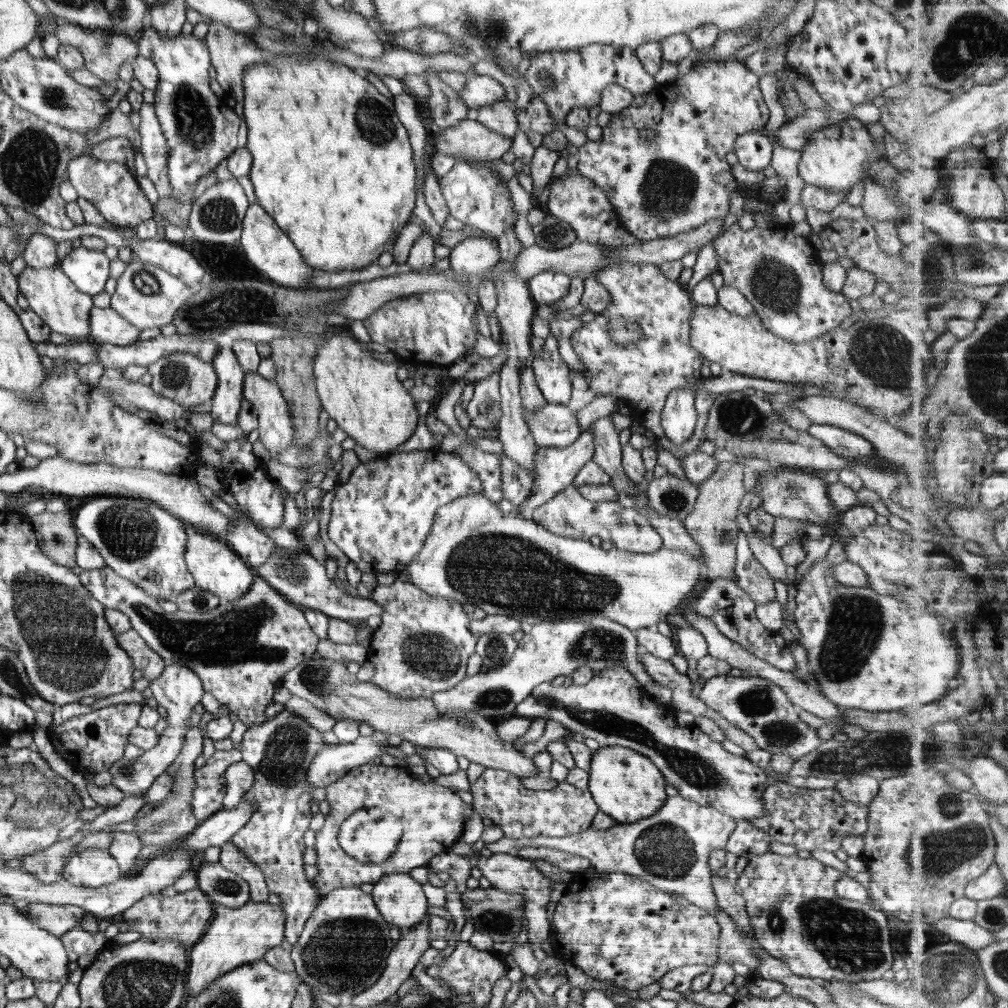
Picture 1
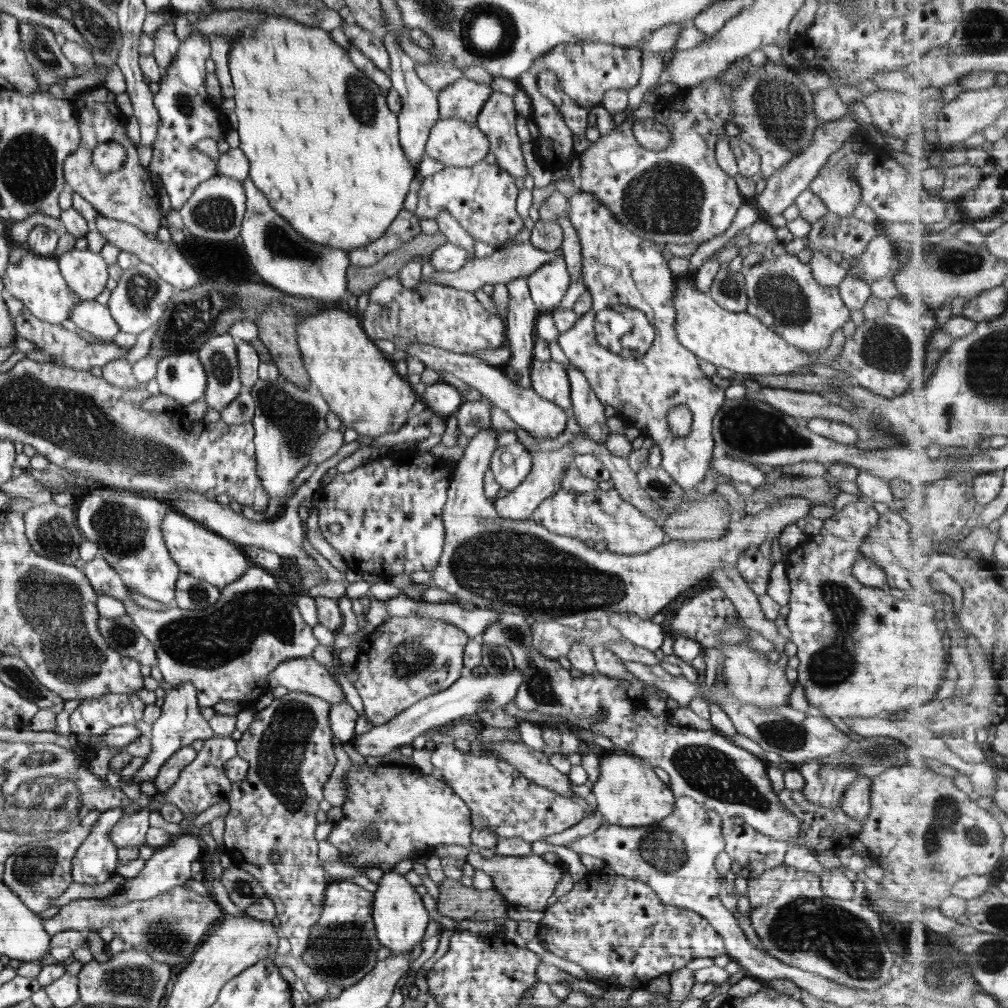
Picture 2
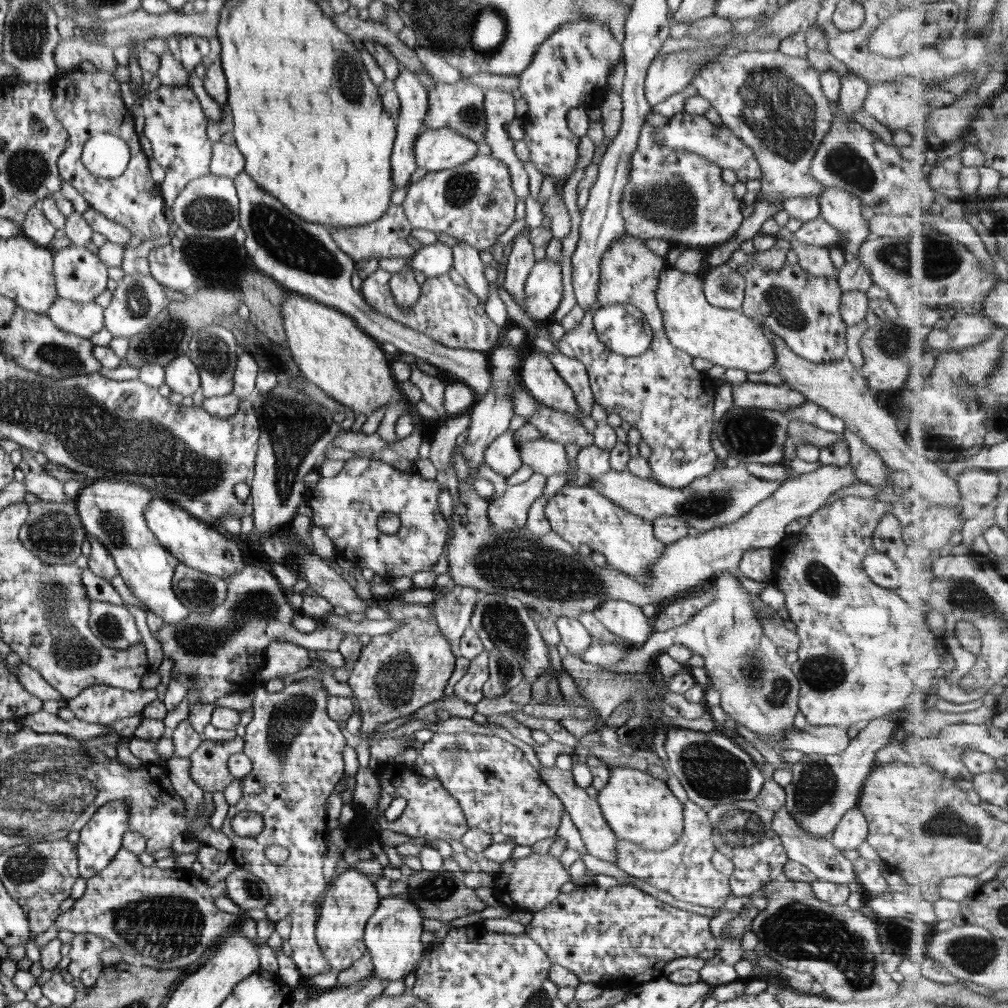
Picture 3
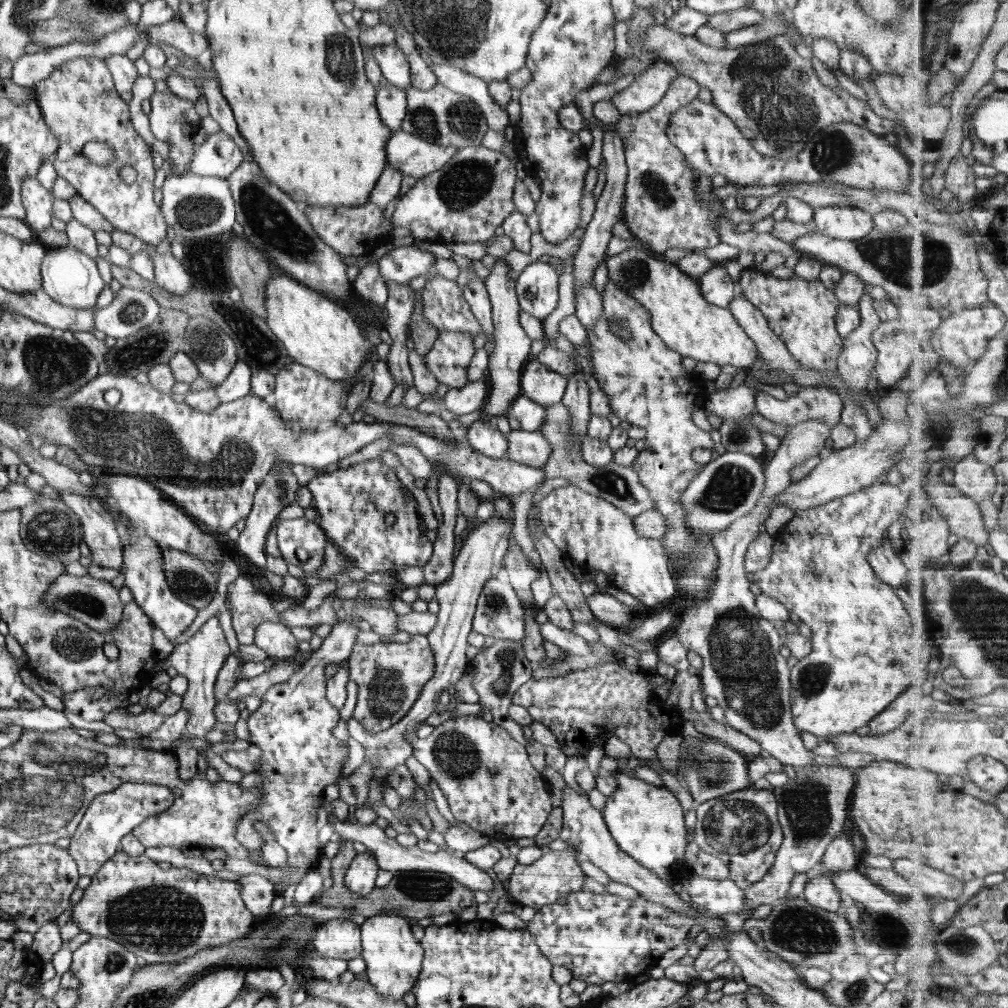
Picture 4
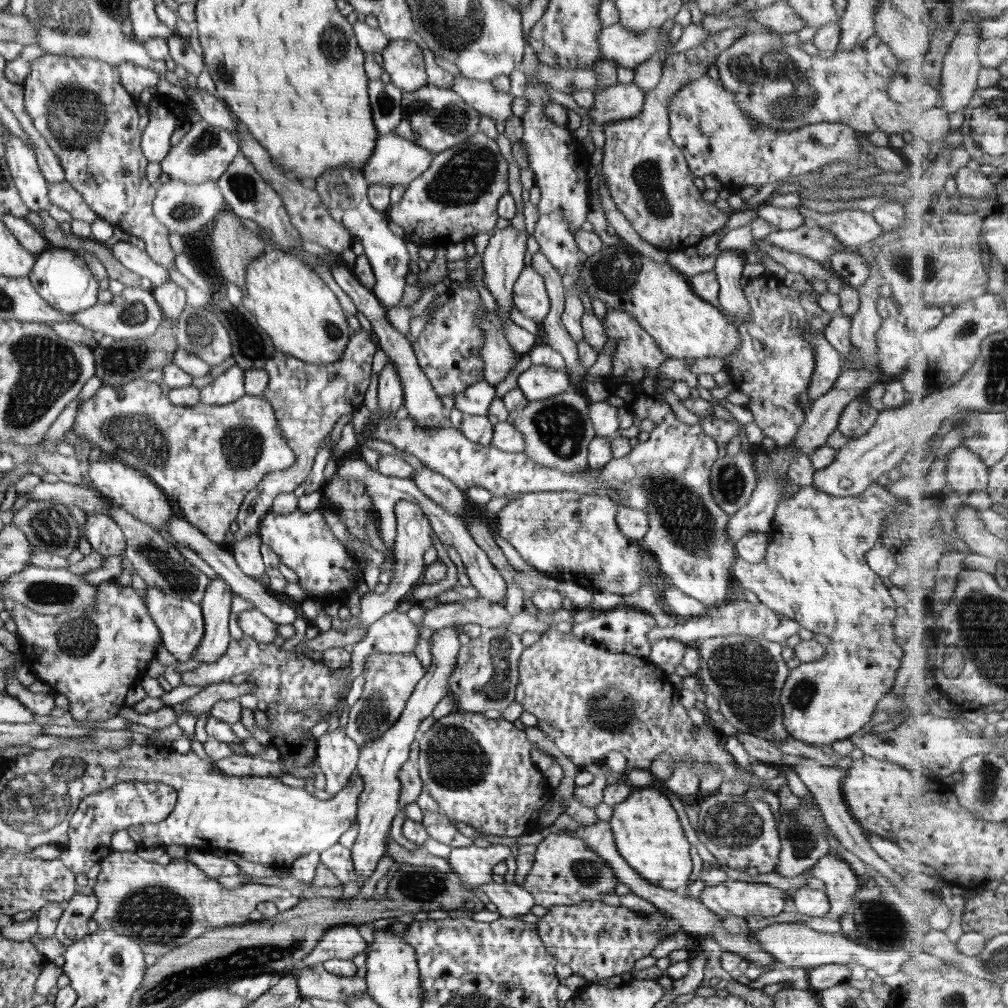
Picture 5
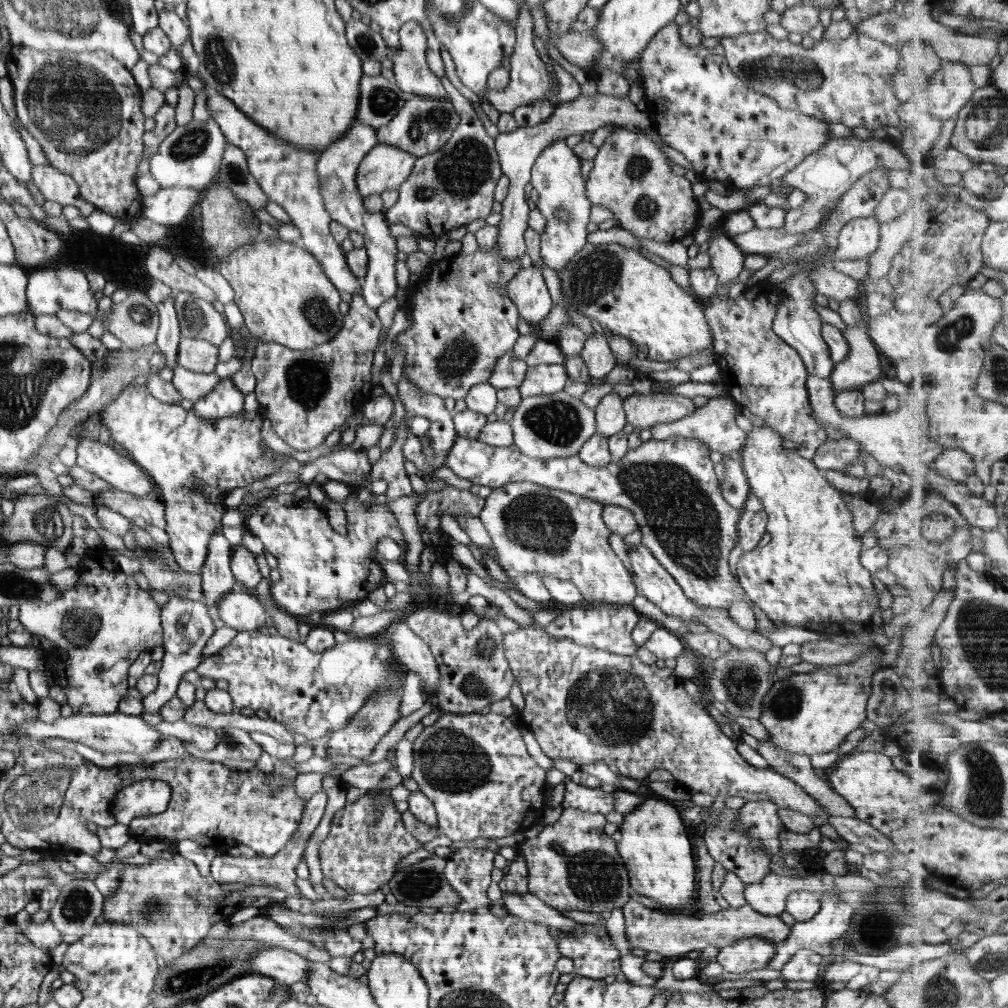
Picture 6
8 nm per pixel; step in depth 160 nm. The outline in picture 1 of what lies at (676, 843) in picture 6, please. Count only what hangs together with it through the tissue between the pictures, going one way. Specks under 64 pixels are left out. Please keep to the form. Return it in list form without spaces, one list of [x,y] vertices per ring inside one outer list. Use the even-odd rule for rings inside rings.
[[[602,746],[594,751],[590,759],[588,791],[593,796],[600,811],[615,819],[618,824],[632,824],[643,818],[654,816],[664,806],[667,795],[664,791],[665,778],[646,756],[622,746]]]

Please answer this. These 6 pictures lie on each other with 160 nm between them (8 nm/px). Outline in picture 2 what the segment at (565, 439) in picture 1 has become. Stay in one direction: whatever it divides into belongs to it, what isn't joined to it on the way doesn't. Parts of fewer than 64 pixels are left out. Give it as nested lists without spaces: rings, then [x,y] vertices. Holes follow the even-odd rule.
[[[410,343],[405,352],[408,357],[418,358],[420,362],[425,364],[426,368],[435,369],[439,372],[451,372],[468,386],[476,388],[483,398],[491,400],[500,410],[504,410],[512,421],[522,430],[529,432],[532,438],[554,438],[566,429],[567,411],[538,396],[533,389],[520,386],[520,384],[508,378],[504,370],[486,363],[473,354],[458,354],[424,343]]]

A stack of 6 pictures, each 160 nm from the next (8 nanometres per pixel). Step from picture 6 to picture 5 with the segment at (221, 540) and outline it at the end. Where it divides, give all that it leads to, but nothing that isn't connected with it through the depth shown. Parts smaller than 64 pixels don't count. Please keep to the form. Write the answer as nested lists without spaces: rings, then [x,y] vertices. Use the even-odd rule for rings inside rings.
[[[222,577],[212,579],[206,587],[201,609],[204,619],[204,637],[190,660],[204,664],[218,662],[228,650],[230,608],[232,608],[231,588]]]

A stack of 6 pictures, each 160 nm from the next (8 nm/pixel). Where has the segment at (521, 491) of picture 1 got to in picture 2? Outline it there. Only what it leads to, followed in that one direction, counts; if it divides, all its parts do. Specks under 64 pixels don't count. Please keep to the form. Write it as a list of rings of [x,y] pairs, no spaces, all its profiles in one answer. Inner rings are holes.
[[[518,440],[506,446],[499,446],[491,456],[490,470],[496,482],[507,491],[513,491],[520,481],[529,476],[531,454]]]

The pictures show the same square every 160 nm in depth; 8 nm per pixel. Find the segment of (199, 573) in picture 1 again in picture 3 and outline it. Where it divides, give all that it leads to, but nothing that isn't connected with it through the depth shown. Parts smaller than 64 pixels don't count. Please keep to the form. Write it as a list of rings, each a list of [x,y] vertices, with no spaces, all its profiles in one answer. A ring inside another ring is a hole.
[[[156,493],[145,508],[145,519],[160,546],[194,570],[228,580],[246,566],[238,544],[218,533],[212,526],[194,518],[176,503],[158,498]]]

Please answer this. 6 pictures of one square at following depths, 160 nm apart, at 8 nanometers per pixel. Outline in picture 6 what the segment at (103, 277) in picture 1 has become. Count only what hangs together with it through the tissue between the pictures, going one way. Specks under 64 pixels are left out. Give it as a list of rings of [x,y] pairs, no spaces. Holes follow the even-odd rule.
[[[55,262],[54,266],[45,266],[28,274],[29,286],[26,298],[29,301],[29,312],[35,317],[45,314],[55,315],[59,310],[78,311],[84,314],[97,312],[95,294],[90,291],[86,276],[74,265]]]

